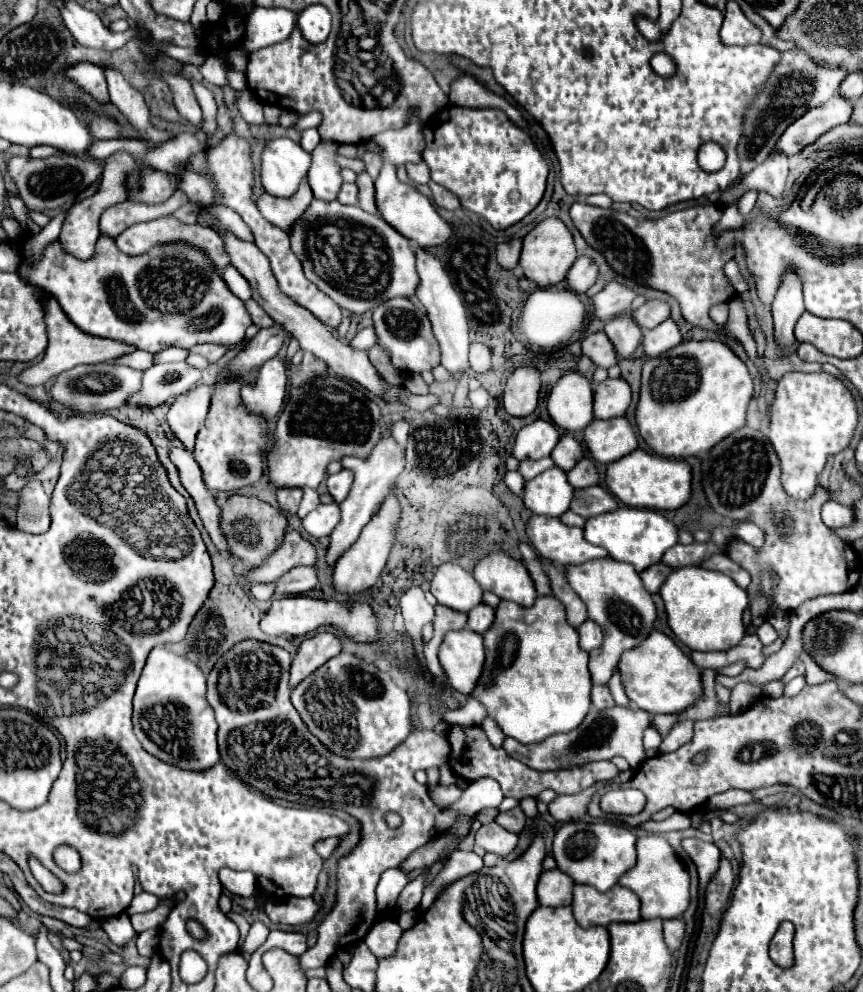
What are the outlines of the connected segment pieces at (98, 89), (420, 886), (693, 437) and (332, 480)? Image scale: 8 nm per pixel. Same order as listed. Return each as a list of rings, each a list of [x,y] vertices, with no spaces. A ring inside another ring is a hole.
[[[76,64],[74,68],[68,68],[66,72],[68,72],[70,80],[74,80],[82,90],[86,90],[98,102],[108,102],[110,100],[102,68],[98,68],[94,64]]]
[[[428,866],[428,870],[424,870],[416,880],[409,882],[408,886],[402,890],[397,901],[400,912],[404,912],[404,910],[416,910],[416,906],[420,904],[422,890],[424,890],[424,880],[426,880],[430,868],[432,868],[432,866]]]
[[[720,340],[682,342],[662,356],[644,364],[640,398],[636,404],[636,426],[644,442],[664,458],[688,458],[708,452],[716,442],[746,424],[746,408],[752,398],[754,384],[744,362]]]
[[[340,470],[338,474],[334,474],[334,476],[330,476],[330,478],[326,480],[328,492],[332,494],[334,502],[342,502],[342,500],[348,496],[348,492],[350,492],[350,488],[352,488],[352,482],[354,482],[354,476],[352,476],[352,472],[348,472],[348,470]]]

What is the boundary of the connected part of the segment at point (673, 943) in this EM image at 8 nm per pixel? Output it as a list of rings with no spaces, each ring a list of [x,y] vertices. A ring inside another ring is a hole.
[[[680,918],[664,920],[664,942],[672,952],[680,948],[682,938],[684,938],[684,922]]]

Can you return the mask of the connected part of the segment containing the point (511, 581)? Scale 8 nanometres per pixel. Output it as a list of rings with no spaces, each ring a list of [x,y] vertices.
[[[502,552],[488,554],[480,560],[474,568],[474,578],[484,590],[494,592],[502,600],[510,600],[520,606],[532,606],[536,600],[534,582],[526,566]]]

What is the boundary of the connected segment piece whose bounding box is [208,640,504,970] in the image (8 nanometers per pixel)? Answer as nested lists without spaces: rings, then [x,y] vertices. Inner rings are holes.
[[[244,640],[230,648],[212,668],[210,672],[210,688],[208,688],[208,702],[212,704],[218,720],[218,750],[220,760],[236,772],[236,776],[246,782],[248,786],[260,790],[272,800],[286,800],[296,806],[304,808],[332,808],[342,810],[358,820],[360,824],[360,842],[358,846],[338,860],[336,870],[336,902],[328,916],[318,926],[318,942],[314,948],[306,950],[302,956],[298,956],[298,964],[302,970],[320,968],[326,966],[326,962],[336,954],[338,948],[344,948],[352,944],[354,940],[362,940],[366,932],[374,926],[376,918],[376,884],[380,880],[380,874],[388,868],[396,868],[402,860],[408,858],[410,852],[424,846],[428,840],[436,838],[440,832],[444,832],[456,818],[456,812],[464,814],[476,814],[482,808],[498,808],[502,802],[502,790],[496,780],[492,778],[480,778],[470,785],[470,792],[462,794],[462,798],[454,804],[454,808],[440,810],[428,796],[428,790],[414,780],[416,770],[424,770],[428,766],[438,766],[448,760],[450,744],[442,736],[434,734],[432,730],[414,730],[400,746],[396,746],[388,756],[376,758],[376,760],[348,760],[332,754],[328,748],[324,748],[304,726],[298,712],[294,710],[290,702],[290,686],[288,686],[288,668],[290,668],[292,656],[278,648],[264,642]],[[264,726],[264,732],[252,730],[252,732],[238,732],[232,734],[236,728],[260,728]],[[386,812],[398,812],[402,816],[400,828],[388,828],[384,822]]]

